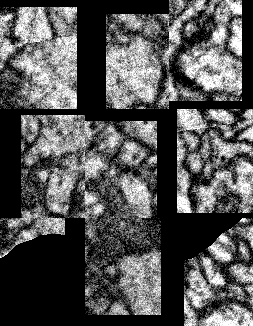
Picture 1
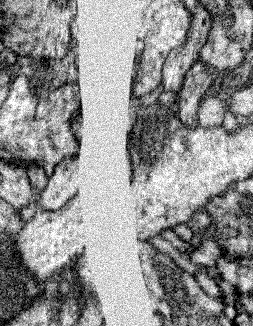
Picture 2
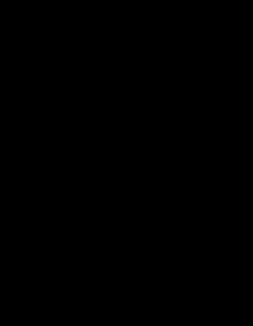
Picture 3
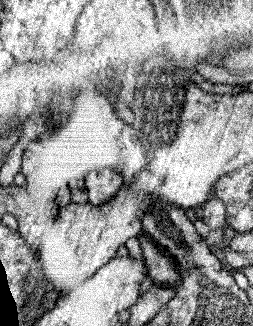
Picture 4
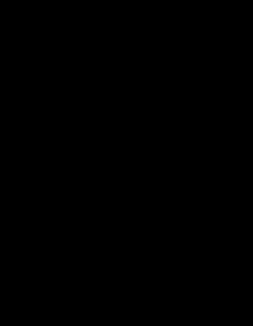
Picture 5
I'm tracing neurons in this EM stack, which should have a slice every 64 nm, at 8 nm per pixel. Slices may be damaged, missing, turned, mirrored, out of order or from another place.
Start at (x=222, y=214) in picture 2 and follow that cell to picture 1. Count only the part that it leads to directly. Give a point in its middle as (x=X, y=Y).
(x=230, y=196)

